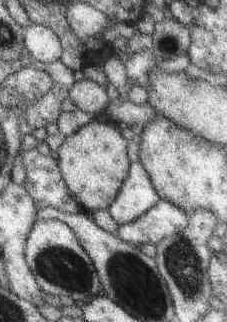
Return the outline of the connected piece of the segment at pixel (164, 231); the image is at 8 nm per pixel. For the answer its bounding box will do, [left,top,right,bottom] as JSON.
[117,199,188,246]

